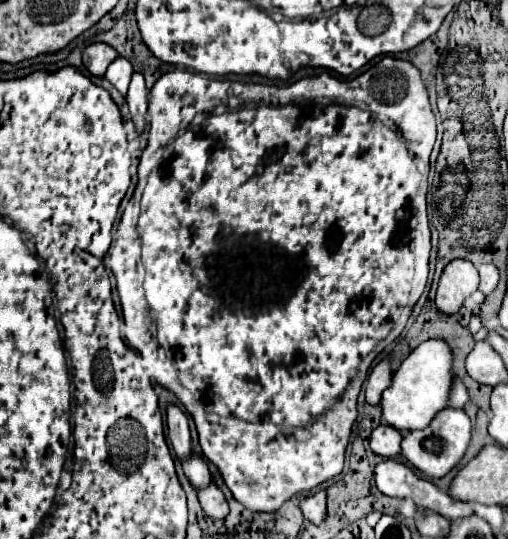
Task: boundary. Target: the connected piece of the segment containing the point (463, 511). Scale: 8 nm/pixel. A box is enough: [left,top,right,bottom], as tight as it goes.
[375,459,473,521]

